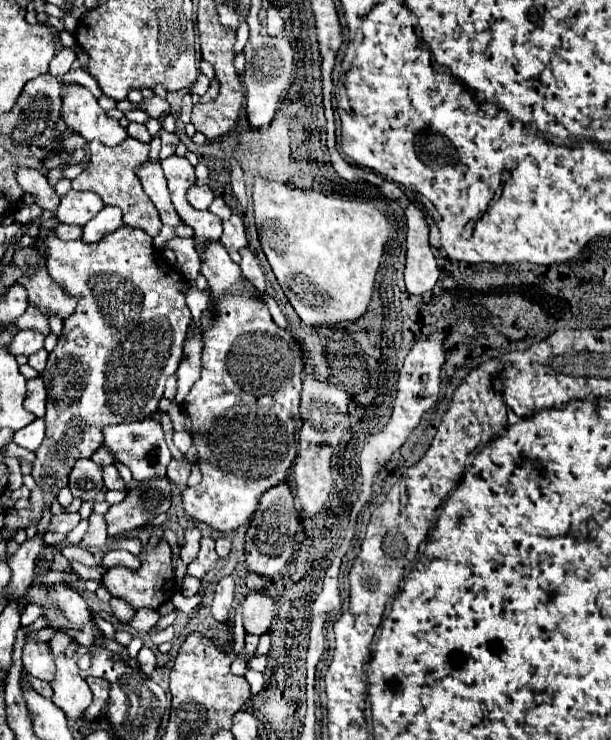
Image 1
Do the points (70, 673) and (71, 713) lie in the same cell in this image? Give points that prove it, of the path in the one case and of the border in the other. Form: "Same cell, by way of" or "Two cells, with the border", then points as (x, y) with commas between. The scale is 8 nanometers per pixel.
Same cell, by way of (67, 693)

